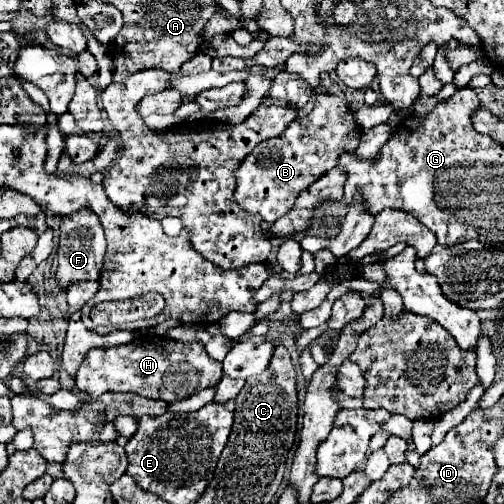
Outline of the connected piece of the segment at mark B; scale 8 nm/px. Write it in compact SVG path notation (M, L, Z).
M324 90L316 92L316 106L304 118L296 118L282 136L260 142L236 170L236 204L248 214L260 214L272 226L282 214L292 210L300 190L306 190L320 174L332 170L338 158L354 152L360 144L362 128L356 124L350 106Z

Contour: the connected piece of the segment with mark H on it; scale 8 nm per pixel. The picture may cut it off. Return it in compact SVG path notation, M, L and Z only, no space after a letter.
M142 336L122 346L88 350L78 374L78 392L100 398L104 392L132 392L144 398L174 402L216 386L222 378L222 362L212 360L202 342L178 342L168 336Z

